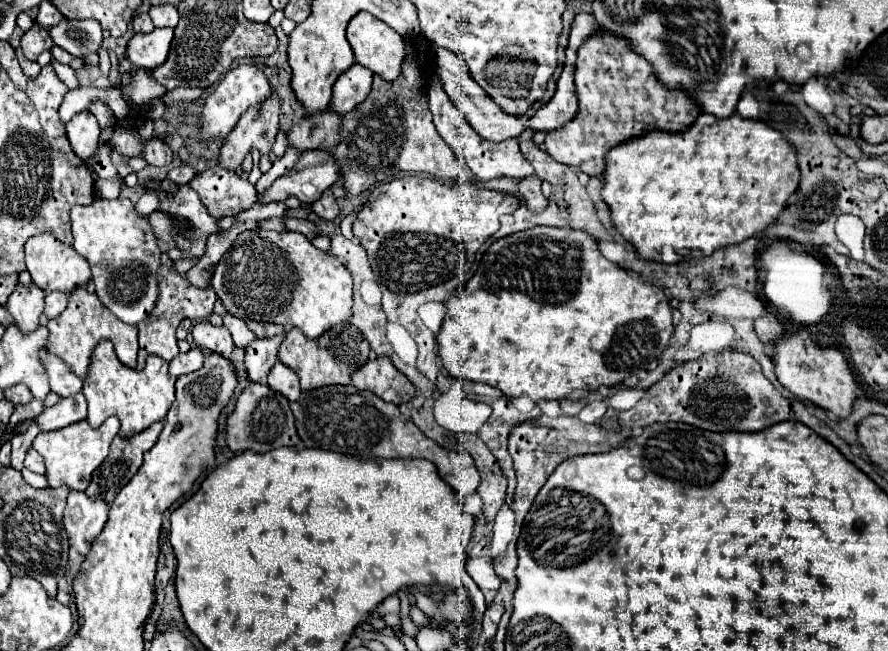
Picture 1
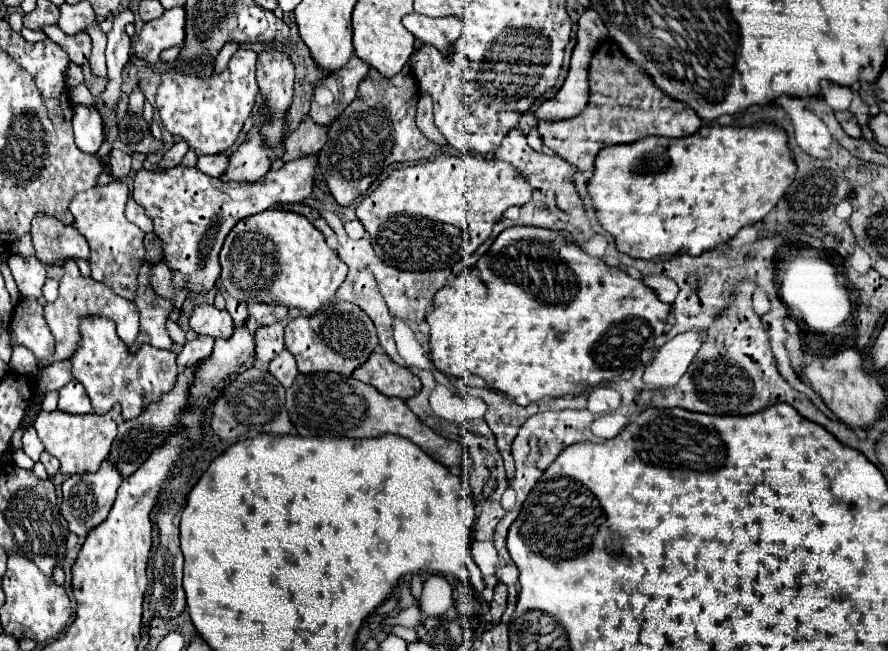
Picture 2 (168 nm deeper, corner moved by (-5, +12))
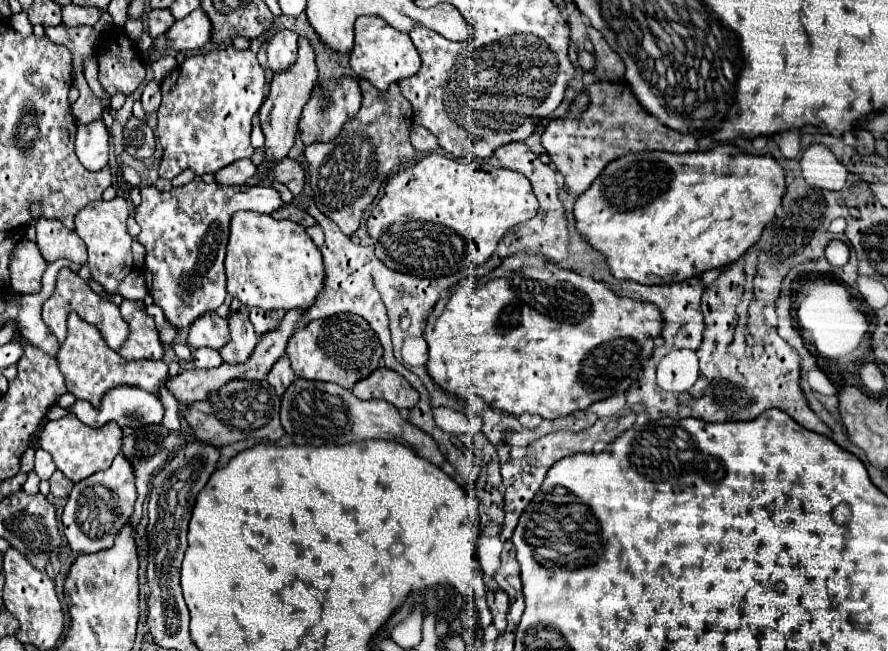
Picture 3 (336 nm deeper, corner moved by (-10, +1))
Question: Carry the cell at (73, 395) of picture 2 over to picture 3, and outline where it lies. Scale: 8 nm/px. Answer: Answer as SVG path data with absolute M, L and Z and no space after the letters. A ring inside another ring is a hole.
M121 387L117 391L109 391L103 396L99 408L88 401L77 399L69 411L89 427L103 427L105 423L115 421L121 427L129 425L137 429L143 425L161 423L163 419L163 403L159 397L147 395L147 391L137 387Z

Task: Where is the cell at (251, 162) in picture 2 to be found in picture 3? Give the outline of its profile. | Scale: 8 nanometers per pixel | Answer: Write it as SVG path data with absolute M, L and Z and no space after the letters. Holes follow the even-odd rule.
M299 39L299 55L297 55L295 67L291 67L291 71L283 71L279 75L273 75L269 95L265 97L263 107L259 109L261 129L263 129L263 135L265 135L265 147L263 147L265 159L263 159L263 163L267 163L267 165L279 163L281 159L287 157L287 153L295 145L301 111L307 105L307 101L311 99L311 91L313 91L315 83L317 83L315 53L313 53L311 45L307 43L307 39Z

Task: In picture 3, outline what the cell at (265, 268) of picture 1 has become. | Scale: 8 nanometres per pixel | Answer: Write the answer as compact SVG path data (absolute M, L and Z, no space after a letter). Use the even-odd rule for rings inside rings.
M239 211L231 219L225 271L227 293L237 297L245 307L307 311L325 289L323 255L305 227L253 211Z

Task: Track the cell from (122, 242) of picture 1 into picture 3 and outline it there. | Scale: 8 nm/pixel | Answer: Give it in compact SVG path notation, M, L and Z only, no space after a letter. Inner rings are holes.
M117 195L111 201L95 201L83 207L75 217L75 231L85 241L89 259L87 267L91 269L91 277L99 281L109 293L115 293L121 285L121 281L131 273L133 269L133 251L131 243L133 237L127 233L127 217L129 217L129 203Z

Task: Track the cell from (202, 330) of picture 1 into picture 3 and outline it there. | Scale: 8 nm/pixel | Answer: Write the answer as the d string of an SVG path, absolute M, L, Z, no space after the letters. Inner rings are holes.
M205 313L193 321L187 337L189 349L199 349L199 347L221 349L227 343L229 343L227 319L221 319L217 313Z

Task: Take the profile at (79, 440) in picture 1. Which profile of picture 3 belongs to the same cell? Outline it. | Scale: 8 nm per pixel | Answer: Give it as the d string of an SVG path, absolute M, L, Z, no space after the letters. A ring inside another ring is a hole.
M67 413L57 421L47 421L43 433L39 435L39 445L41 449L47 449L51 453L57 469L63 471L67 479L77 483L97 471L105 471L113 463L115 455L121 449L121 437L123 431L115 421L103 425L101 429L91 429L85 423L81 423L73 413Z

